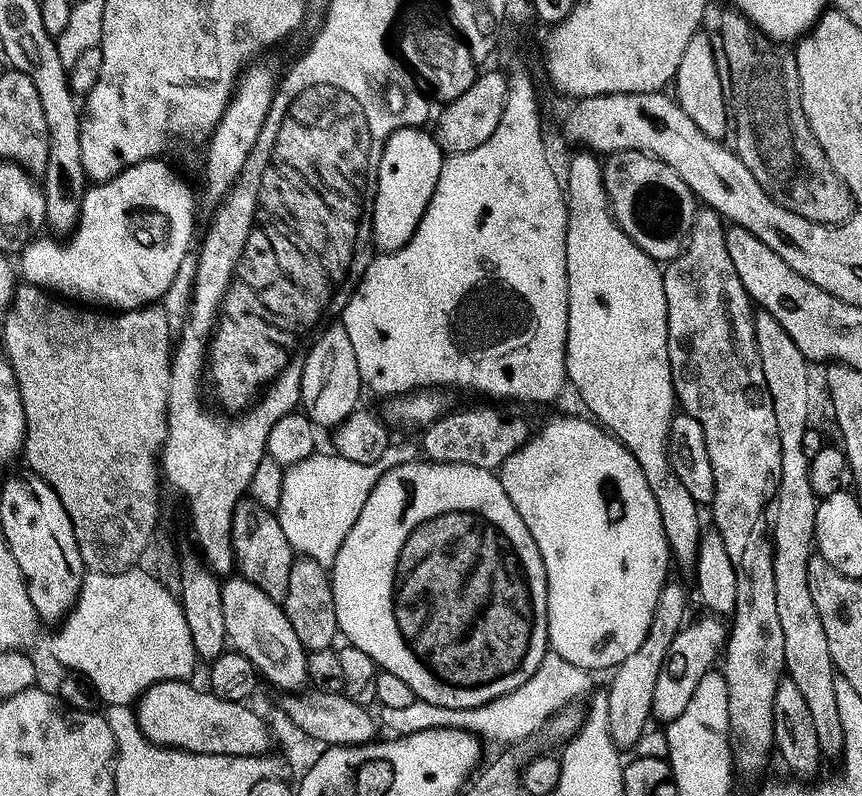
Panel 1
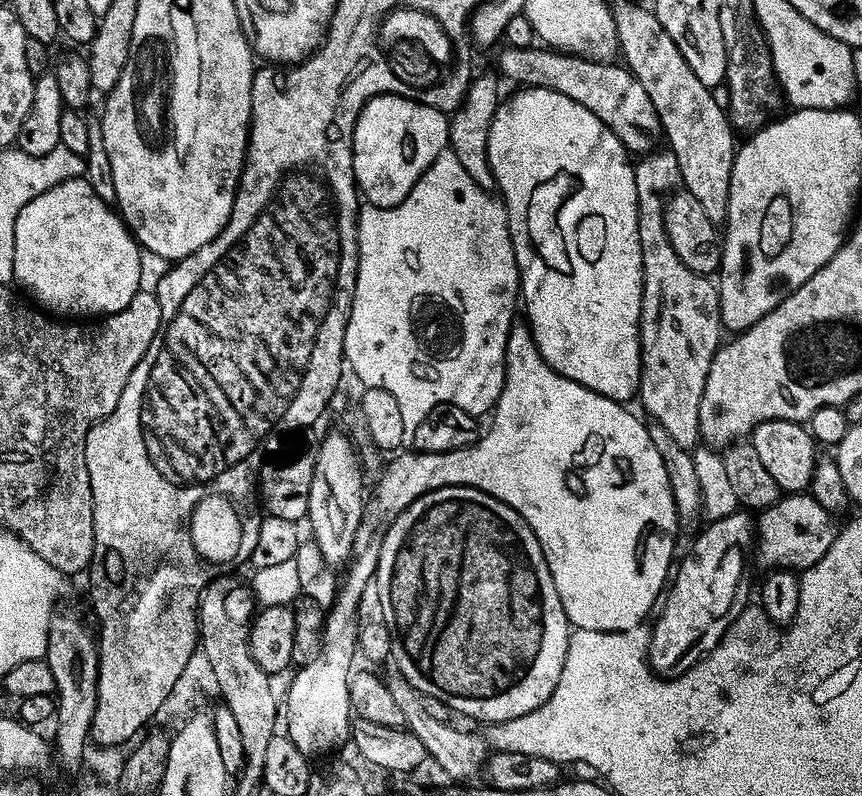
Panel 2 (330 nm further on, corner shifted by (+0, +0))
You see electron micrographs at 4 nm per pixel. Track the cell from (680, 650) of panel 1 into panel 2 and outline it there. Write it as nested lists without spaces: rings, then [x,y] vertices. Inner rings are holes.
[[[801,491],[781,495],[776,503],[763,509],[763,511],[755,517],[755,559],[757,556],[757,558],[765,564],[765,569],[768,570],[803,570],[814,566],[814,562],[818,562],[818,558],[822,558],[822,554],[826,554],[826,550],[830,550],[830,546],[836,540],[838,524],[835,524],[832,520],[835,520],[833,513],[822,510],[822,506],[818,506],[818,502],[811,494],[805,494]]]

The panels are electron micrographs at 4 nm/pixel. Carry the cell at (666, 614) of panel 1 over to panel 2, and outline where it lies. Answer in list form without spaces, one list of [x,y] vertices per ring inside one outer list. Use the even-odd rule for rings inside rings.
[[[671,150],[656,151],[641,155],[634,164],[638,238],[642,246],[638,401],[645,413],[657,419],[678,445],[692,450],[701,443],[698,410],[702,406],[712,359],[722,343],[720,293],[709,277],[687,268],[666,234],[664,202],[680,184],[680,171]]]

